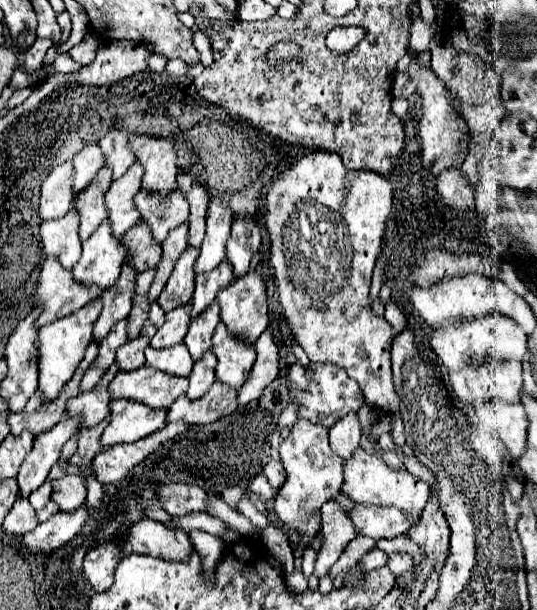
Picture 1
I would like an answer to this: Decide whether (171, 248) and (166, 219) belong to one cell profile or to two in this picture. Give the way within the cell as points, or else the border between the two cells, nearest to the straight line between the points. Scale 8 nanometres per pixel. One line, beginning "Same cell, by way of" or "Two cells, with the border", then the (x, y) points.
Two cells, with the border (161, 244), (166, 240), (168, 233), (171, 232), (172, 229), (176, 229), (176, 227), (179, 227), (180, 225), (183, 225), (185, 222), (187, 222)

